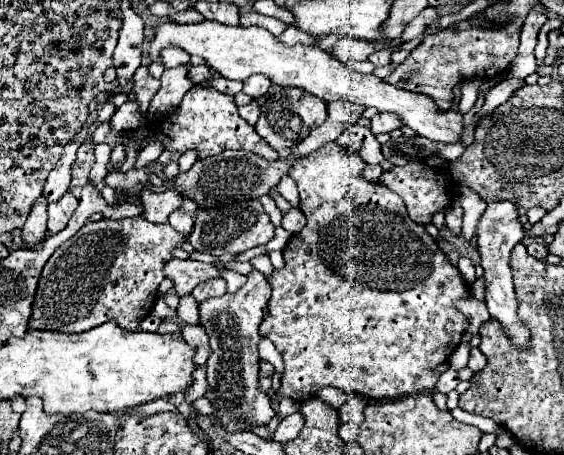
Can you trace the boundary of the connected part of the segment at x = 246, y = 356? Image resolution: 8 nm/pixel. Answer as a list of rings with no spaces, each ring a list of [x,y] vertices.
[[[253,270],[247,274],[245,286],[235,294],[225,294],[221,298],[211,298],[199,304],[199,316],[205,332],[209,334],[209,344],[213,348],[211,358],[207,360],[207,382],[209,390],[205,396],[211,400],[215,408],[215,416],[225,424],[227,430],[245,430],[239,424],[267,424],[275,410],[271,408],[271,400],[267,394],[259,390],[259,324],[265,316],[271,296],[271,284],[267,278]]]

